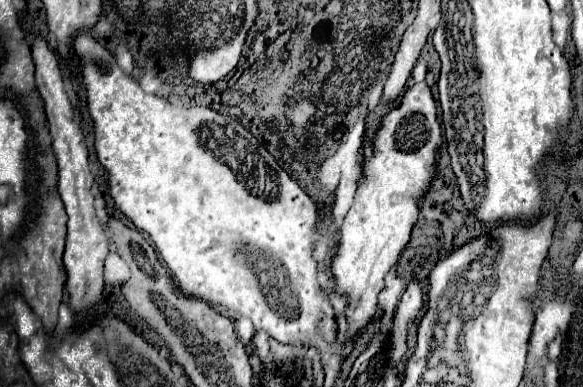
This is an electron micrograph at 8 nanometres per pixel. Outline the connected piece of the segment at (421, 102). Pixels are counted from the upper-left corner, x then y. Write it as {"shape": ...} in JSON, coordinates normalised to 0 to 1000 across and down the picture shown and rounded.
{"shape":[[[719,212],[698,227],[698,238],[688,248],[684,274],[667,284],[654,305],[650,336],[643,341],[643,357],[636,362],[636,403],[630,403],[623,424],[626,439],[623,439],[623,460],[616,465],[609,517],[585,584],[581,651],[571,667],[578,760],[592,760],[599,770],[599,791],[592,801],[592,822],[599,837],[595,868],[605,868],[612,853],[619,853],[643,811],[647,765],[660,739],[657,718],[671,698],[671,687],[684,672],[684,656],[698,636],[705,615],[705,594],[719,568],[719,512],[726,512],[736,496],[739,470],[750,455],[746,419],[750,419],[756,367],[760,367],[760,351],[756,351],[756,326],[750,315],[750,274],[732,212]]]}

